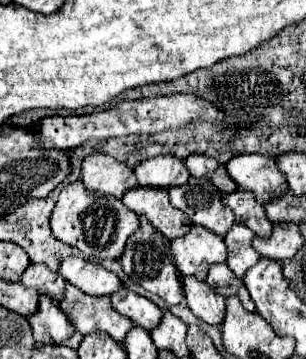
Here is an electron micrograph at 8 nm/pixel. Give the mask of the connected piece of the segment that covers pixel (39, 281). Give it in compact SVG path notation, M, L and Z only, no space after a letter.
M30 264L22 274L22 286L36 288L38 294L50 296L54 302L60 302L64 296L64 278L56 272L50 272L48 266Z

